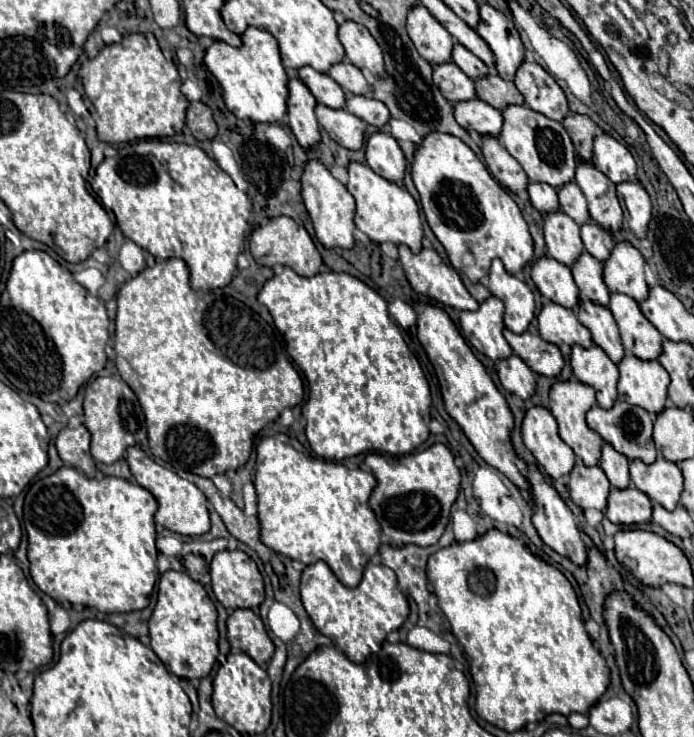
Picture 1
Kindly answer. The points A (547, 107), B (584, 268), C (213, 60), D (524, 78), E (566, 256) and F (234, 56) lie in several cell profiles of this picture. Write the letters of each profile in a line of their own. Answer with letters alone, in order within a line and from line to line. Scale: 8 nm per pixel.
A D
B
C F
E

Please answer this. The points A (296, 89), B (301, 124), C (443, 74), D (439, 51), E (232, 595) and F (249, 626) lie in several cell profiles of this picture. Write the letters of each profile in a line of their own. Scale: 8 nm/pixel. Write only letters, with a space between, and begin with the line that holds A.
A B
C
D
E
F

